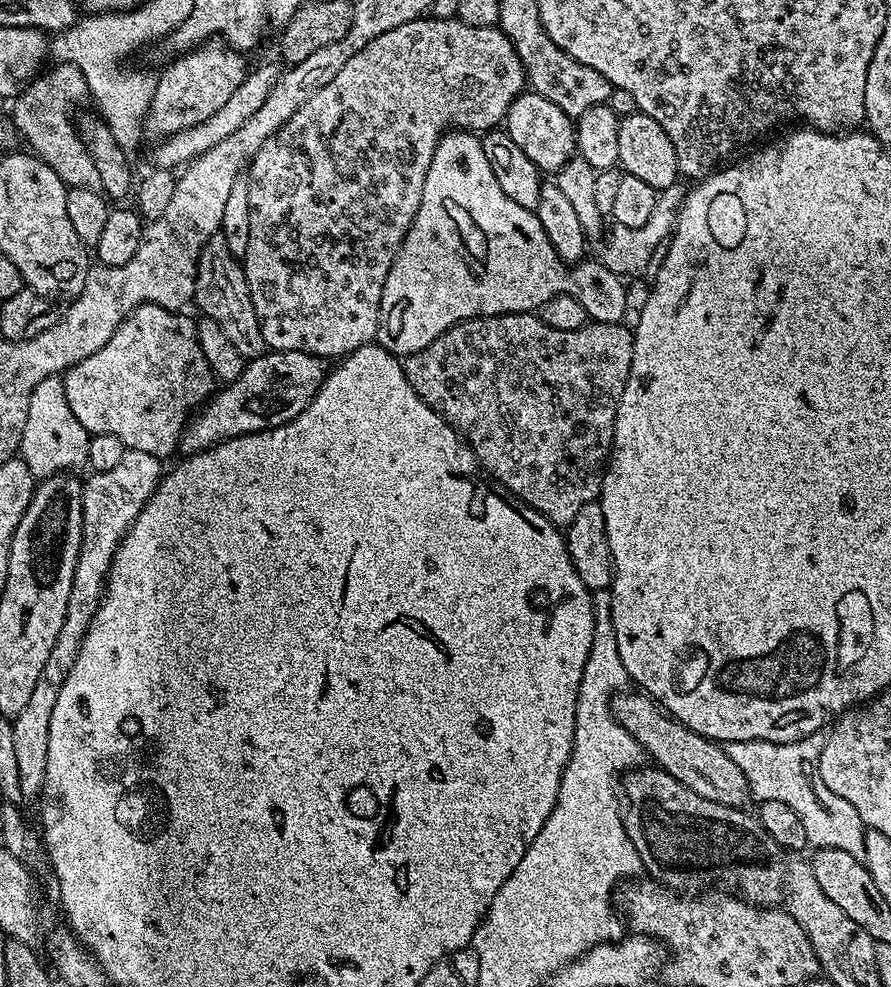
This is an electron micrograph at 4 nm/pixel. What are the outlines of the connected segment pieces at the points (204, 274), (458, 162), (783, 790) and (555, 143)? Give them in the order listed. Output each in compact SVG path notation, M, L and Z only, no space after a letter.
M217 234L206 242L206 246L200 251L200 263L198 265L198 304L200 300L200 312L203 315L214 318L218 326L222 326L222 334L230 338L230 342L236 344L236 336L228 332L228 328L252 328L252 332L260 332L260 319L252 305L248 283L244 277L244 269L241 261L235 260L226 250L224 237Z
M448 130L440 137L436 144L434 156L430 166L426 170L426 182L422 186L422 202L418 206L418 214L406 234L406 238L400 244L400 253L394 258L390 266L390 274L384 283L382 290L382 302L380 303L380 325L376 331L375 343L387 352L391 352L397 358L412 356L418 350L430 346L434 338L442 335L447 328L453 328L456 324L461 324L463 320L473 320L479 316L501 316L502 314L514 314L515 312L535 313L550 298L554 298L563 292L569 292L582 306L586 306L586 314L589 321L597 324L619 324L628 312L628 292L620 288L621 277L615 276L609 268L600 263L596 258L585 258L571 266L558 258L554 246L550 246L550 238L546 238L546 230L542 230L542 222L538 222L535 211L530 208L518 206L514 198L506 198L502 186L498 186L498 178L494 178L494 170L490 170L490 162L486 162L486 154L480 145L479 135L465 132L463 130Z
M818 731L801 740L785 744L775 744L769 740L734 740L727 745L726 751L730 758L734 758L738 770L742 770L742 774L746 774L748 791L757 801L774 799L786 802L786 805L798 814L802 820L803 829L806 830L808 843L813 849L837 848L838 850L846 850L846 854L863 857L866 829L862 818L858 818L858 810L854 810L854 806L850 806L850 802L846 802L846 798L838 798L838 794L834 794L830 790L830 786L826 786L826 782L822 782L820 777L818 762L824 738L825 733Z
M525 90L518 98L514 98L514 102L508 107L506 131L510 138L514 138L518 150L522 150L522 154L526 154L526 158L530 158L530 162L534 162L534 166L539 168L541 173L554 174L568 159L577 155L576 126L573 117L562 114L562 110L558 110L558 106L550 102L550 98L542 98L542 94L537 92Z

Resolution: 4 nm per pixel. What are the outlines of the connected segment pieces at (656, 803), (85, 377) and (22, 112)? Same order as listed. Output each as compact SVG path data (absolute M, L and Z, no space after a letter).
M655 766L632 769L623 777L622 792L628 795L628 809L622 812L626 834L630 834L643 871L651 879L681 894L696 894L709 886L735 890L748 903L757 906L776 906L785 899L786 864L783 859L780 861L782 849L755 815L747 816L747 811L710 802L710 798L694 794L678 778Z
M157 304L138 306L132 309L118 330L114 330L114 338L110 338L98 354L82 358L82 362L63 373L66 402L70 402L74 418L86 426L89 434L114 434L114 438L122 438L125 449L142 450L142 454L154 454L161 458L177 451L194 410L199 409L214 392L212 371L202 354L202 346L198 346L196 341L196 320L184 314L183 311Z
M56 64L49 72L48 70L49 68L41 71L34 81L27 84L20 95L11 101L12 124L24 135L29 144L27 147L39 156L42 162L46 162L46 166L50 166L50 170L54 170L54 174L58 174L58 178L62 178L64 184L69 188L91 188L97 183L96 163L90 158L87 146L78 135L74 116L72 120L72 111L75 110L76 104L89 99L88 83L76 64Z

